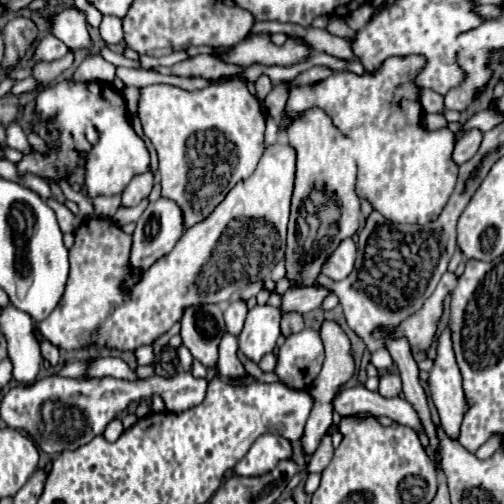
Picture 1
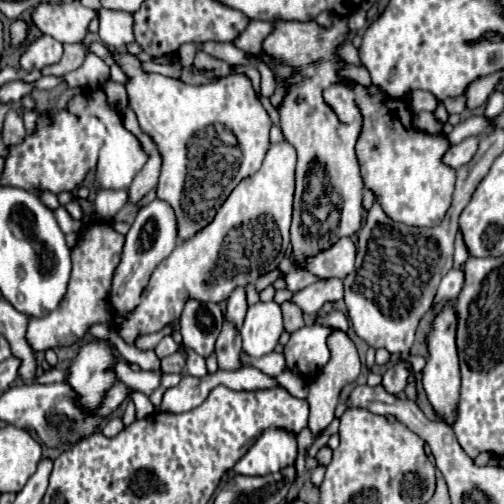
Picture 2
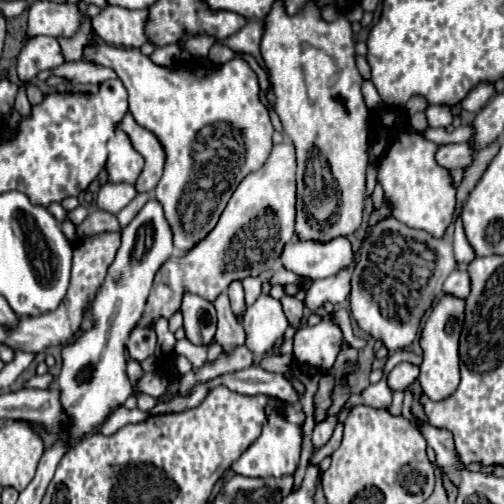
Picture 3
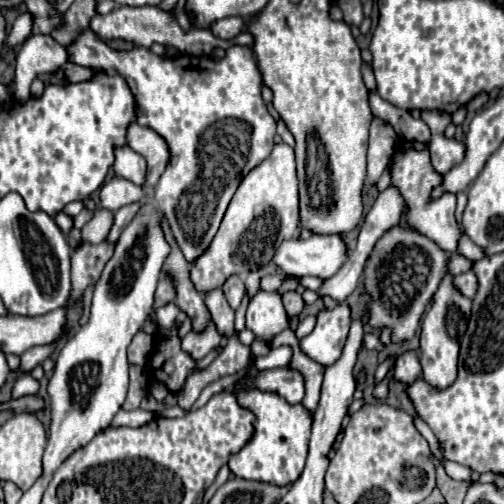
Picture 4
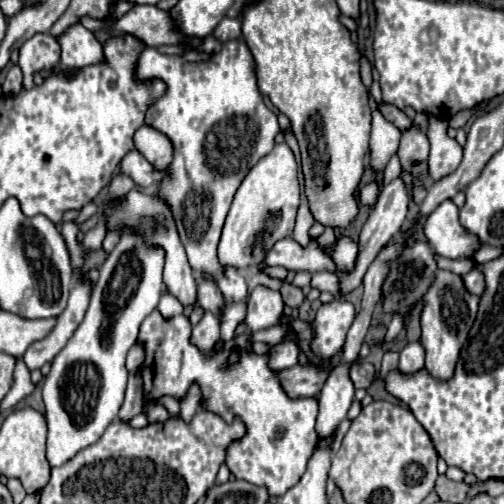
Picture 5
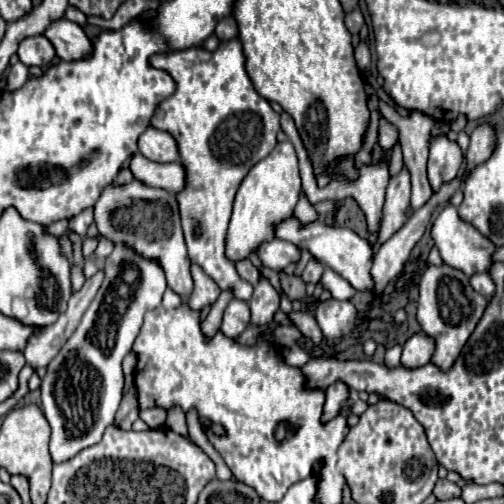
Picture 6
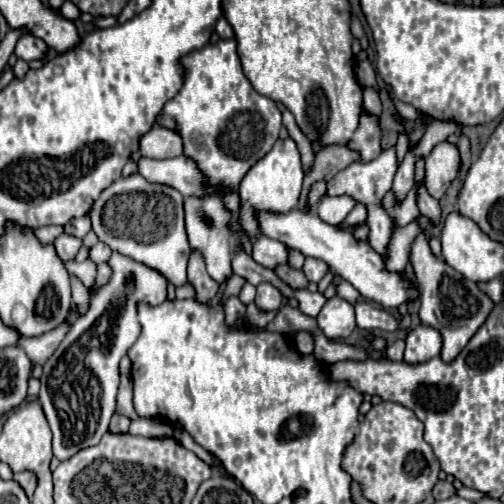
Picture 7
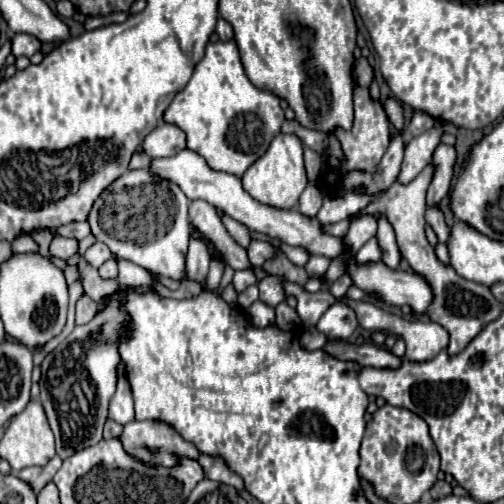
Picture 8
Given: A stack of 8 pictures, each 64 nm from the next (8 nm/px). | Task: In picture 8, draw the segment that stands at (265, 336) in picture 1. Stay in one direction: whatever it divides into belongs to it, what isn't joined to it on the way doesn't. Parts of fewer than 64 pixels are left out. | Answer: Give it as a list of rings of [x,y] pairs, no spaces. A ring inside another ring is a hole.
[[[268,276],[264,280],[260,280],[258,288],[260,288],[260,300],[268,306],[278,306],[286,296],[284,296],[284,290],[282,290],[282,280],[278,276]]]

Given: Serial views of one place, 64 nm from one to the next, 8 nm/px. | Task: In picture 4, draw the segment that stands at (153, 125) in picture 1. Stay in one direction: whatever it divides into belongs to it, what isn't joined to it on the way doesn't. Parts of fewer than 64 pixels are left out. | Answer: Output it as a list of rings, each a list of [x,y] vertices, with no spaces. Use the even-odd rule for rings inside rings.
[[[86,30],[70,48],[68,58],[82,66],[104,68],[106,72],[116,72],[124,76],[128,82],[134,102],[136,102],[136,122],[140,126],[152,128],[160,134],[170,150],[170,162],[156,184],[154,204],[164,214],[170,224],[170,232],[182,250],[184,258],[192,262],[208,244],[212,236],[218,232],[220,220],[240,186],[240,180],[256,168],[262,160],[266,160],[274,146],[276,120],[266,110],[266,104],[260,96],[262,76],[252,58],[252,50],[246,46],[232,46],[226,50],[222,60],[214,60],[208,56],[180,56],[180,58],[160,58],[152,54],[148,48],[134,46],[132,50],[114,50],[104,40],[100,40],[92,30]]]

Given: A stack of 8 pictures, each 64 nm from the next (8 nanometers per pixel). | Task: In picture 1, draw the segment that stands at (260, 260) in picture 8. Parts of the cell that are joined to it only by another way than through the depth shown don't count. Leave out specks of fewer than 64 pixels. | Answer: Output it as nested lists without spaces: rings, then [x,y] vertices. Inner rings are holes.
[[[346,238],[340,242],[336,252],[326,260],[324,274],[330,276],[332,280],[344,280],[352,272],[354,260],[356,260],[356,244],[352,238]]]

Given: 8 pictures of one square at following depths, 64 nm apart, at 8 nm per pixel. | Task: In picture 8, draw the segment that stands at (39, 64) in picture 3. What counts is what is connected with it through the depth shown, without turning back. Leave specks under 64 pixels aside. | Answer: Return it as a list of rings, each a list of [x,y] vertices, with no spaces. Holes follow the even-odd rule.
[[[14,34],[12,36],[12,54],[14,56],[26,56],[30,58],[32,54],[42,50],[42,42],[30,34]]]

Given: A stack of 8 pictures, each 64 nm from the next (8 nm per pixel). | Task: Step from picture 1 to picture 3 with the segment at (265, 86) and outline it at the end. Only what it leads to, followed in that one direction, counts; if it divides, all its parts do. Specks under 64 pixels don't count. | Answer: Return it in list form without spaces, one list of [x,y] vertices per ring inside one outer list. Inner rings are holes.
[[[250,20],[240,32],[230,36],[222,44],[230,46],[236,52],[252,54],[256,58],[256,62],[260,62],[260,38],[262,38],[262,34],[264,34],[264,22],[262,20]]]

